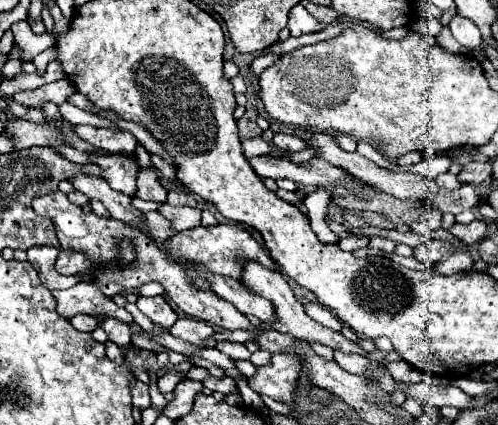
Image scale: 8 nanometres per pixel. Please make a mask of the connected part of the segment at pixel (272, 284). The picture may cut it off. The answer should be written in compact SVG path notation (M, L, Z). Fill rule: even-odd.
M247 261L247 263L245 263L245 273L243 273L243 285L245 285L249 291L253 291L253 293L257 293L257 295L261 295L261 297L265 297L265 299L271 299L271 303L275 305L275 313L277 313L279 321L277 321L271 329L281 331L281 333L291 333L293 337L303 339L303 341L319 341L319 343L325 343L325 345L329 345L331 349L343 349L343 351L347 351L347 353L359 353L359 355L365 353L359 345L355 345L355 343L351 343L349 339L345 339L339 331L327 329L327 327L323 327L321 323L313 321L313 319L305 313L303 305L295 299L291 287L287 285L287 281L283 279L281 273L269 271L269 269L265 269L263 265L259 265L259 263Z

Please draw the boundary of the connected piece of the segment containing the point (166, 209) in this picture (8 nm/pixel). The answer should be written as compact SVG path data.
M163 203L159 207L159 213L171 221L175 231L185 231L185 229L193 229L201 225L201 209L193 209L193 207L173 207L169 203Z

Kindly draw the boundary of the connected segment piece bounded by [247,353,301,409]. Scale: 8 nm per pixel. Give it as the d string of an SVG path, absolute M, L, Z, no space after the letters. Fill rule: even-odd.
M289 353L289 355L273 355L271 365L259 367L253 377L247 377L247 383L253 391L261 395L269 395L275 401L281 401L295 409L293 393L297 387L297 379L301 373L301 361Z

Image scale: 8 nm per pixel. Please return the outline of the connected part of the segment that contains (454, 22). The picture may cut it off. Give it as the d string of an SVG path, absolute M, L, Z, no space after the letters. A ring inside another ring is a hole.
M455 15L449 23L449 29L453 33L453 37L465 45L467 49L477 49L481 45L481 31L477 29L477 25L471 19L465 19L461 15Z

